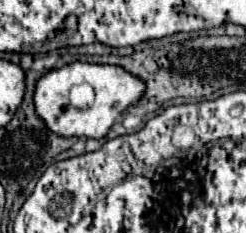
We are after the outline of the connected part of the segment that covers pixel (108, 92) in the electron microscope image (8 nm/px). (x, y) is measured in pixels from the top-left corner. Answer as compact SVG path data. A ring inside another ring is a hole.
M71 63L61 69L53 69L45 73L35 87L35 109L37 115L43 117L47 127L55 131L61 137L91 137L91 139L103 139L111 125L117 121L117 117L131 105L135 105L145 91L143 79L131 75L129 71L123 71L119 65L99 65L99 63ZM77 83L89 83L95 89L95 105L91 109L77 109L69 103L69 89Z

